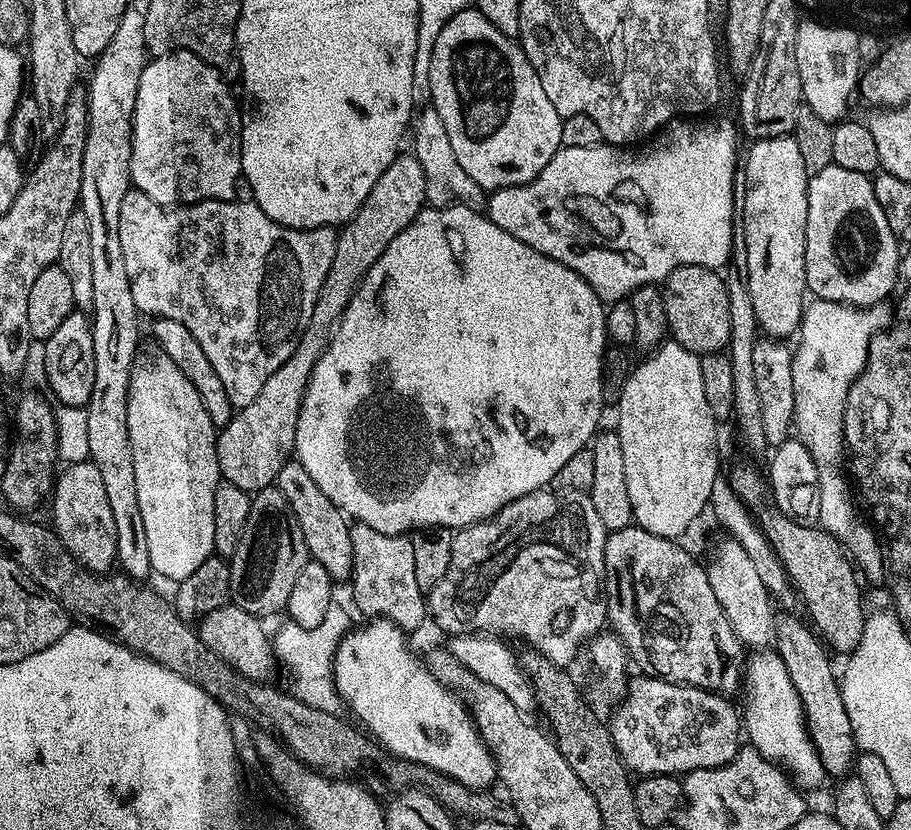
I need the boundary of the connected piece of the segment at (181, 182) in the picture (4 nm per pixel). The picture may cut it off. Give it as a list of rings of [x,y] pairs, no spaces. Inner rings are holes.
[[[166,52],[149,59],[142,70],[142,78],[138,78],[138,96],[134,102],[132,114],[132,153],[130,154],[130,174],[132,175],[131,187],[135,191],[146,194],[154,202],[165,206],[183,206],[197,204],[200,200],[230,200],[237,195],[236,183],[242,180],[240,167],[242,166],[242,154],[240,153],[240,118],[241,109],[236,109],[236,100],[232,97],[229,81],[221,76],[220,71],[207,64],[202,58],[195,56],[193,52]]]

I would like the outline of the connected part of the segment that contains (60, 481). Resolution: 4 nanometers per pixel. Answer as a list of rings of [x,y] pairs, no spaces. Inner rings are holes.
[[[92,461],[65,465],[53,485],[51,527],[66,546],[66,550],[83,568],[101,574],[116,564],[118,554],[118,530],[114,526],[114,514],[107,501],[106,486]]]

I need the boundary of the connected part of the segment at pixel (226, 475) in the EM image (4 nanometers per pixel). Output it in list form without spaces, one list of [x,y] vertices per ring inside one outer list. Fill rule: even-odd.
[[[398,154],[394,162],[382,170],[382,178],[374,182],[374,190],[366,194],[366,202],[362,202],[354,218],[339,229],[334,246],[334,262],[330,262],[330,270],[322,281],[322,290],[318,290],[318,302],[314,302],[314,314],[310,314],[310,322],[306,322],[306,330],[296,343],[294,354],[290,354],[290,358],[286,358],[286,362],[282,362],[282,366],[278,366],[278,370],[266,378],[254,402],[235,409],[230,422],[217,431],[218,466],[221,477],[227,483],[249,494],[275,485],[278,470],[282,470],[296,447],[298,414],[308,379],[318,358],[328,347],[344,308],[370,266],[382,258],[382,250],[386,250],[386,246],[390,246],[390,242],[394,242],[394,238],[398,238],[398,234],[402,234],[402,230],[414,222],[424,207],[426,174],[422,174],[422,162],[411,154]]]

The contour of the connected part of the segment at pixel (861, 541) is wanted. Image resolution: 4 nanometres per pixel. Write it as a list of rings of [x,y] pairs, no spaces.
[[[813,299],[805,307],[804,316],[800,319],[800,341],[794,344],[792,354],[794,432],[799,443],[804,444],[812,455],[812,461],[818,470],[819,527],[825,528],[832,537],[839,540],[854,561],[855,567],[872,580],[885,575],[886,552],[882,547],[881,537],[867,523],[864,525],[860,521],[860,516],[852,505],[853,489],[846,475],[844,403],[850,386],[866,366],[874,334],[884,331],[891,324],[893,315],[893,309],[884,304],[856,308],[853,304]]]

